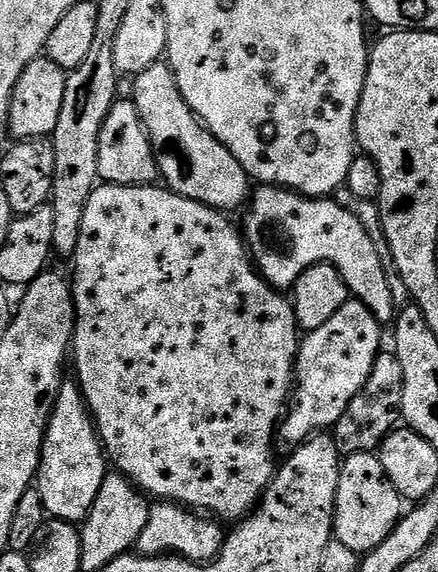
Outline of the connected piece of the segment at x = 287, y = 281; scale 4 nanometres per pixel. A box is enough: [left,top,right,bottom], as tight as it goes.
[242,186,398,326]

